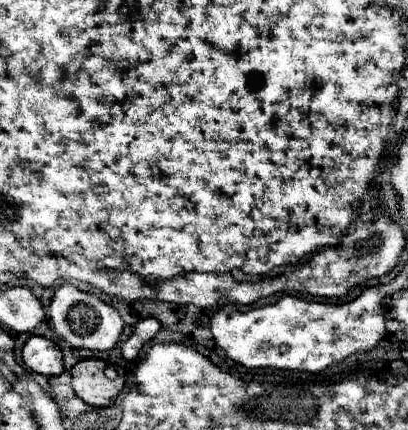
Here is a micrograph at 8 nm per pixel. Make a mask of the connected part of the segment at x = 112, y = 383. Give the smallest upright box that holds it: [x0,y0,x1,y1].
[71,358,125,406]

